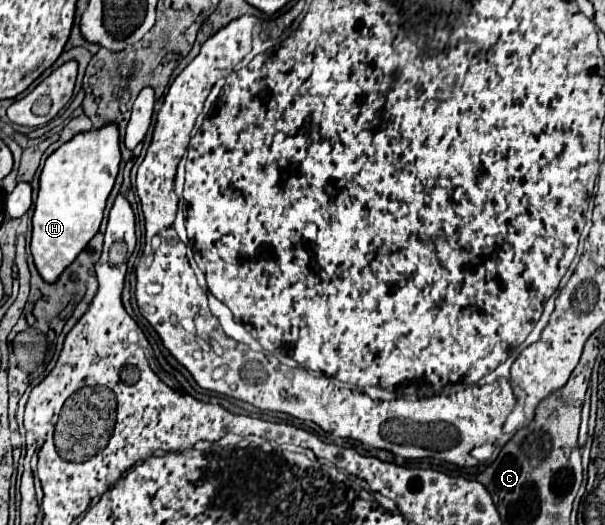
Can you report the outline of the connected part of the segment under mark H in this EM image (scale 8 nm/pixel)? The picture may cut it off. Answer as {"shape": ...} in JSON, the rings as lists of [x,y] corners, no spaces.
{"shape":[[[113,121],[99,129],[75,135],[71,141],[63,143],[47,157],[35,199],[31,239],[33,261],[45,281],[57,281],[63,269],[99,231],[105,201],[115,185],[119,161],[119,125]]]}

